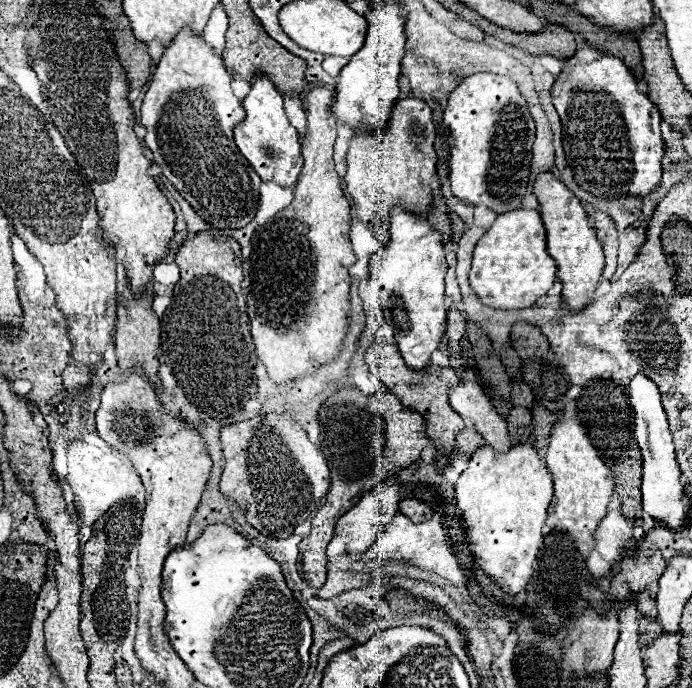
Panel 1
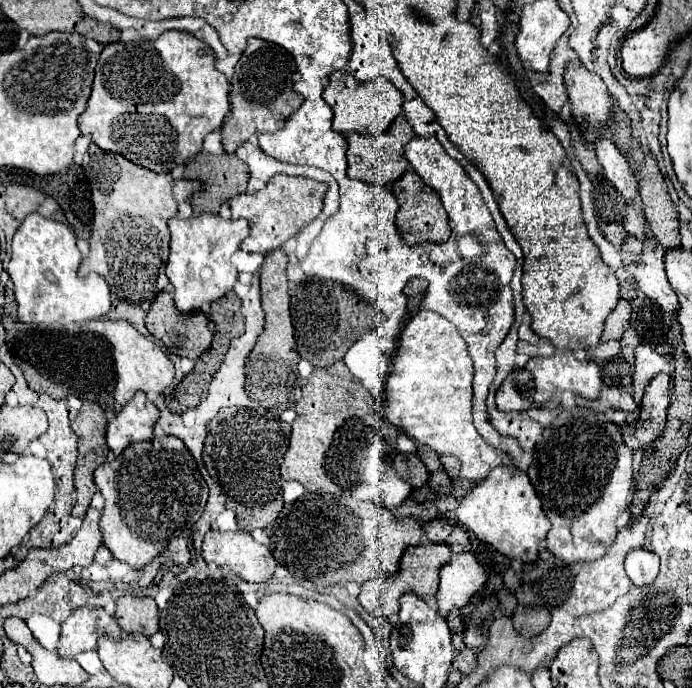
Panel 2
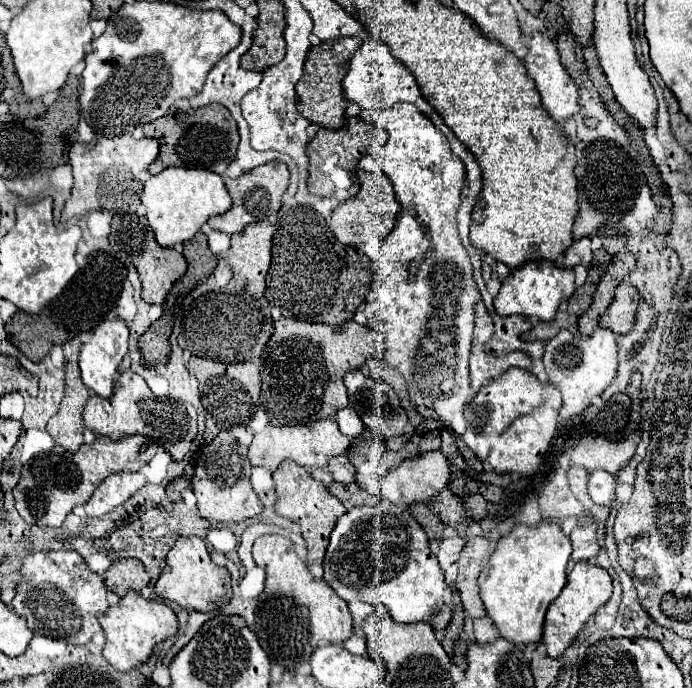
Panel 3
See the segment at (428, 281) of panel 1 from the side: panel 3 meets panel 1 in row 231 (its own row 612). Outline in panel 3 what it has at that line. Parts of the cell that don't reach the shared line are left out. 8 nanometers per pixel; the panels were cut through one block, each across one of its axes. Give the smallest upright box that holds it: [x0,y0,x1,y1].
[324,504,446,624]

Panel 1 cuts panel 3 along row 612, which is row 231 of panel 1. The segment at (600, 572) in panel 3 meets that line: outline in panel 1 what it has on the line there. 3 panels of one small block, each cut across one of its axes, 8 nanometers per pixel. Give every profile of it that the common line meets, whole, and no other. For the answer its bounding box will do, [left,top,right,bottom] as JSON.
[534,172,604,312]

